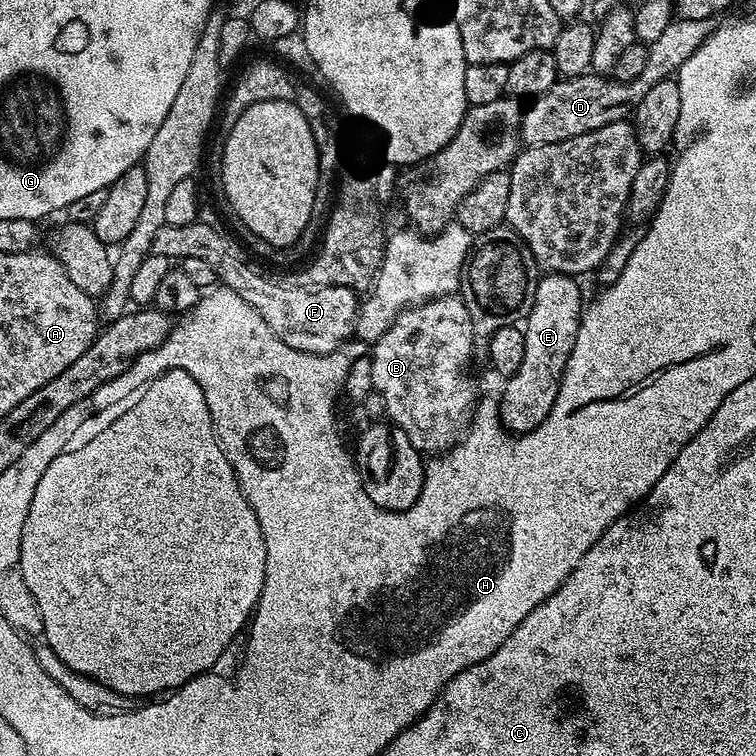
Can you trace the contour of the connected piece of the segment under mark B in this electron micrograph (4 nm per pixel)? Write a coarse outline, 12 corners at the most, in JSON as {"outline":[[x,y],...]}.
{"outline":[[459,295],[404,309],[371,345],[374,391],[421,454],[478,403]]}

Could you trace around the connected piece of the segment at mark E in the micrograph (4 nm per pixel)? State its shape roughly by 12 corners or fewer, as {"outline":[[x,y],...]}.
{"outline":[[573,277],[536,284],[501,425],[535,430],[558,398],[582,315]]}

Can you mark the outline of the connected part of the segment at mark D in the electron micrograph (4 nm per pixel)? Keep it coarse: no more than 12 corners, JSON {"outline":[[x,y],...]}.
{"outline":[[673,19],[634,82],[561,78],[520,117],[527,147],[628,120],[706,42],[712,20]]}

